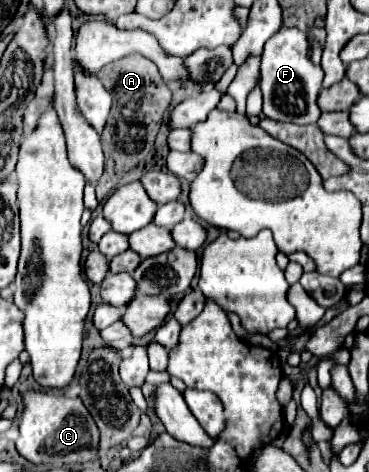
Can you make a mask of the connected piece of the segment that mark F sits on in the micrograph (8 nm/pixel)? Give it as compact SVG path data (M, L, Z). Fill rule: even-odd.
M280 28L264 46L260 60L260 88L264 96L262 112L278 122L292 124L316 124L320 108L316 106L318 92L322 88L322 68L314 66L306 56L308 42L306 34L296 28Z

